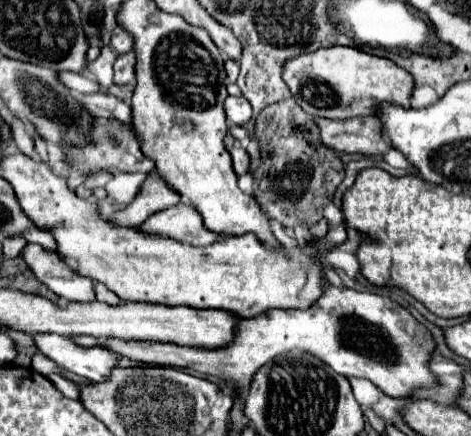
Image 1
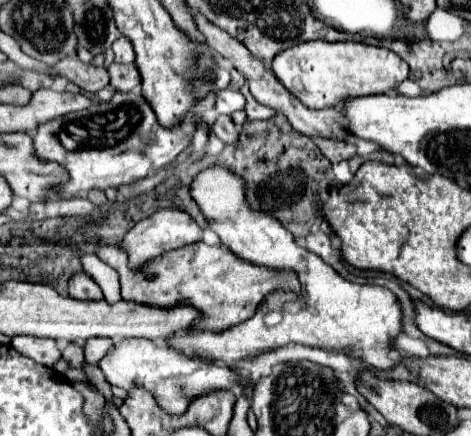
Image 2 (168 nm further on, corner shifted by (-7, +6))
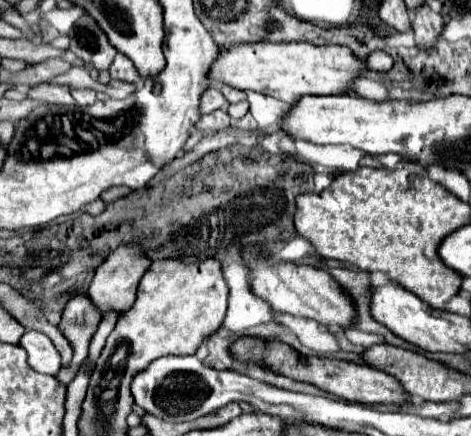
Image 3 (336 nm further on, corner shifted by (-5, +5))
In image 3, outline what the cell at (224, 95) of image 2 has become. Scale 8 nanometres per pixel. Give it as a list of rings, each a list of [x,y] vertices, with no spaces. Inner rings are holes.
[[[212,86],[212,88],[204,90],[202,102],[200,102],[200,112],[202,114],[210,114],[210,112],[220,110],[220,108],[226,108],[226,106],[228,106],[228,102],[226,102],[226,98],[222,96],[222,92],[218,88]]]

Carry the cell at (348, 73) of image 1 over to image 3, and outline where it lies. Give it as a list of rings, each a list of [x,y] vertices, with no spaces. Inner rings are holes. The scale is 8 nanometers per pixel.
[[[254,42],[222,48],[210,66],[208,78],[238,90],[252,90],[286,104],[294,104],[304,94],[346,94],[348,86],[364,68],[386,72],[392,68],[392,58],[382,50],[376,50],[362,62],[346,46],[314,46],[310,42]]]

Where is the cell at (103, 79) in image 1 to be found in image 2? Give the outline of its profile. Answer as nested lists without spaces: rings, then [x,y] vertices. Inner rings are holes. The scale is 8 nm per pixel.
[[[66,59],[56,63],[54,69],[58,71],[58,75],[68,77],[70,81],[74,81],[78,87],[82,87],[88,93],[96,93],[110,83],[108,69],[104,65],[92,67],[92,65],[84,65],[80,59]]]

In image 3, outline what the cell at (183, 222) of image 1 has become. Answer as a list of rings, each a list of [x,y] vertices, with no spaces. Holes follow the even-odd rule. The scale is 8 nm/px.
[[[120,246],[96,270],[96,276],[94,276],[94,280],[92,280],[92,284],[90,284],[86,294],[94,302],[94,306],[98,308],[100,316],[104,316],[110,310],[114,310],[116,314],[124,314],[134,304],[138,282],[140,282],[140,278],[144,276],[144,272],[150,266],[148,258],[140,256],[138,252],[140,252],[138,246]]]

